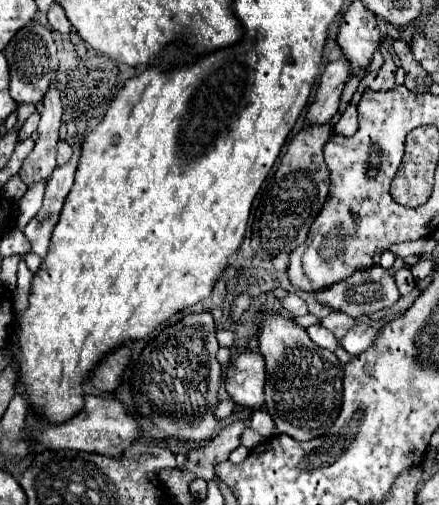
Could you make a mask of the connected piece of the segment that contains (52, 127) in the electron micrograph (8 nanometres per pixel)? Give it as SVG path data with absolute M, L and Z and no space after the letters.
M55 82L51 84L41 110L41 122L39 122L39 140L35 144L35 150L25 158L23 168L19 176L27 184L27 188L35 186L41 180L49 180L55 164L57 154L57 140L59 140L59 126L61 126L61 98L55 88Z

